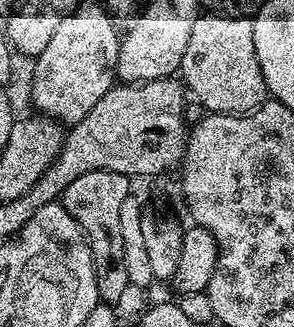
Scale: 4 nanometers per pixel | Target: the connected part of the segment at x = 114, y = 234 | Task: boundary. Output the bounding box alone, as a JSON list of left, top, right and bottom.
[59,171,131,305]

